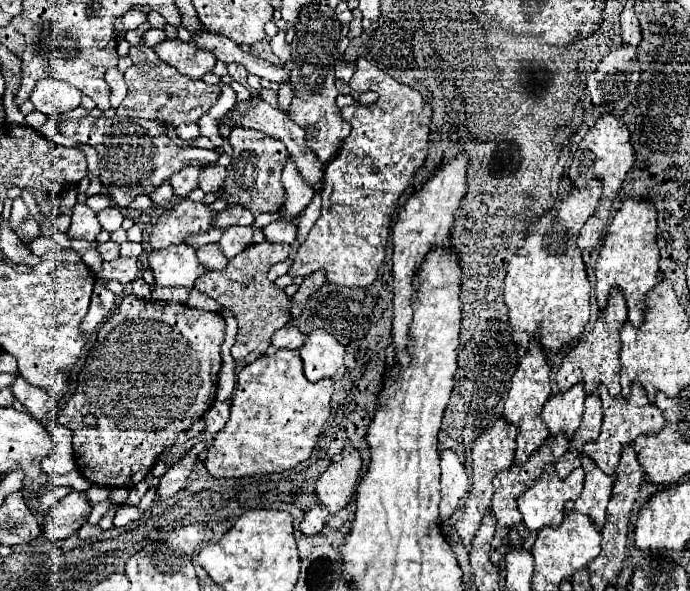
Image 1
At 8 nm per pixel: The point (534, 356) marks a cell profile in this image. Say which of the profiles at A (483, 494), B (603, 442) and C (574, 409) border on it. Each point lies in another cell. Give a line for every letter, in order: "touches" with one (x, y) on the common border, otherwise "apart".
A: touches (512, 423)
B: apart
C: touches (541, 417)

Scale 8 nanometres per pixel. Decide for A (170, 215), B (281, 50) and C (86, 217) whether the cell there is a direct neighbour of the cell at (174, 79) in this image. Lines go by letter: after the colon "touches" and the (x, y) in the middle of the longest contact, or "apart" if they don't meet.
A: apart
B: apart
C: apart

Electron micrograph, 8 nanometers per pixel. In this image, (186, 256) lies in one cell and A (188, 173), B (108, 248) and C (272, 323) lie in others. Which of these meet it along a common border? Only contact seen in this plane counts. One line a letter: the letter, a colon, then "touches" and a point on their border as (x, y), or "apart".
A: apart
B: apart
C: touches (197, 278)

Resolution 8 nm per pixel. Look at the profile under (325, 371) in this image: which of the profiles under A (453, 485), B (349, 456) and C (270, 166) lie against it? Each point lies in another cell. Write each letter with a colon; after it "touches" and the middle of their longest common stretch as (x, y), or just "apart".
A: apart
B: apart
C: apart

